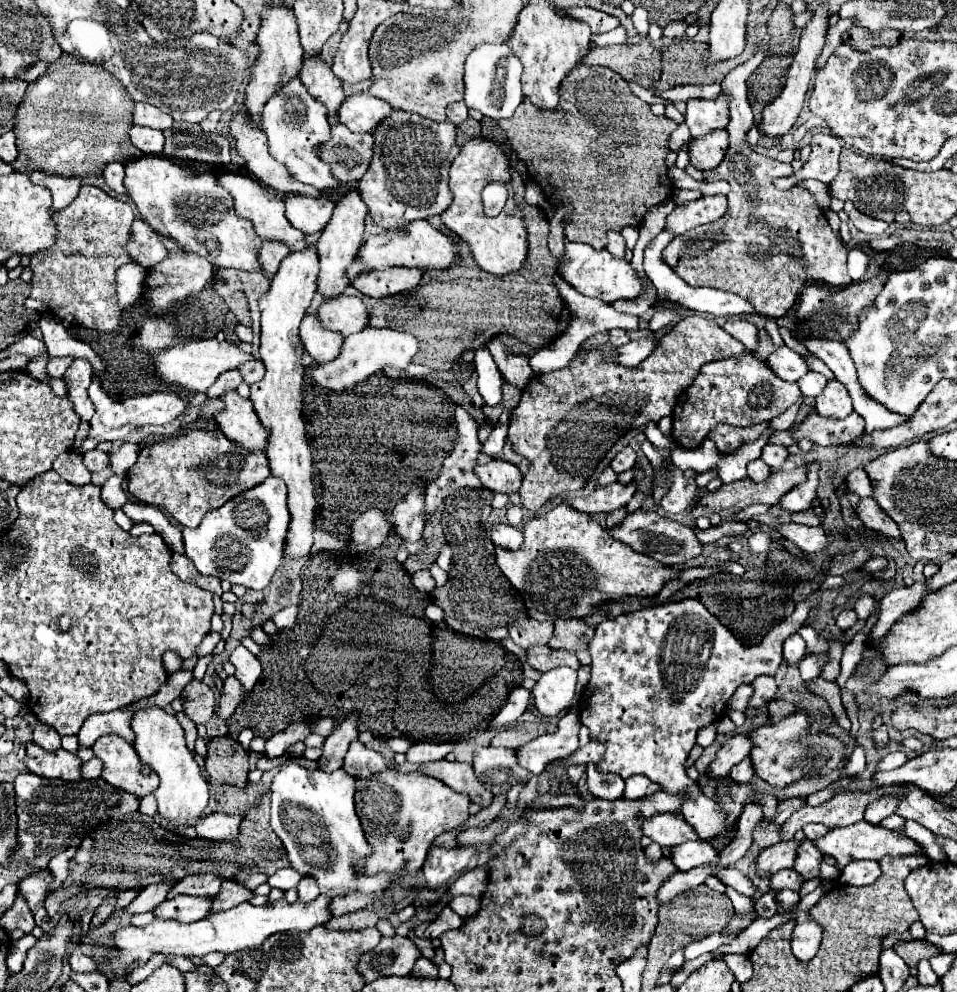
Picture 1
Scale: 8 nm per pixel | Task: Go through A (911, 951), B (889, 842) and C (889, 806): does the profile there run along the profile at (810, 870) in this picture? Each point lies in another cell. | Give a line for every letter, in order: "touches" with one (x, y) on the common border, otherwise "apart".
A: apart
B: touches (817, 847)
C: apart

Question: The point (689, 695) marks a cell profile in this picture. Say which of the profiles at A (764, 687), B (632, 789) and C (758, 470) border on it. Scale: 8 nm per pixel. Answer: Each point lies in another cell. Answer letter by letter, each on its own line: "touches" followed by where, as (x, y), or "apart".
A: touches (762, 675)
B: touches (646, 777)
C: apart

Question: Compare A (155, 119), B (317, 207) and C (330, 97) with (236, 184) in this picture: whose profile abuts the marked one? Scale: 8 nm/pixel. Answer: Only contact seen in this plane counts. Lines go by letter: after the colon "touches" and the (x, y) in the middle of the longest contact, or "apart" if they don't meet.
A: apart
B: touches (289, 220)
C: apart

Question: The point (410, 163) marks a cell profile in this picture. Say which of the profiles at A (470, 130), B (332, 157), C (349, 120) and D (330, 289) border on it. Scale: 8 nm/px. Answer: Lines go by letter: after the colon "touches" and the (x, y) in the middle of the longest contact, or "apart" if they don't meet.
A: touches (455, 137)
B: touches (372, 156)
C: touches (382, 122)
D: touches (363, 201)

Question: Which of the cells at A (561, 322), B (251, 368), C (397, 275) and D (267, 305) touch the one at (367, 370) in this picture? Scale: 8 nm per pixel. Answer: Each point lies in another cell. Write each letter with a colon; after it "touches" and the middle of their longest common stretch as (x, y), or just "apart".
A: touches (401, 331)
B: apart
C: apart
D: touches (335, 357)

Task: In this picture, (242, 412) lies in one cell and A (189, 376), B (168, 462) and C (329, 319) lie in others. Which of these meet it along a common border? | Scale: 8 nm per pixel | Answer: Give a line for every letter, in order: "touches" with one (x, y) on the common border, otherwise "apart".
A: apart
B: touches (238, 445)
C: apart

